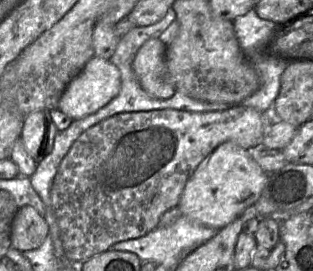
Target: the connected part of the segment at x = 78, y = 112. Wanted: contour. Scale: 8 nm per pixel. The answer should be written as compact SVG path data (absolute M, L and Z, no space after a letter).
M93 56L68 84L57 109L73 121L96 113L120 92L120 72L109 60Z

